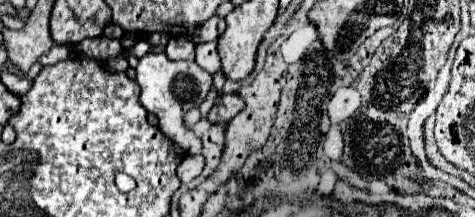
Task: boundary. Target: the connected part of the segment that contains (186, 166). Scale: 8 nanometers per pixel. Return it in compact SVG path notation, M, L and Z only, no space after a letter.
M186 156L178 166L180 182L192 182L194 178L200 176L202 168L204 168L204 156Z

